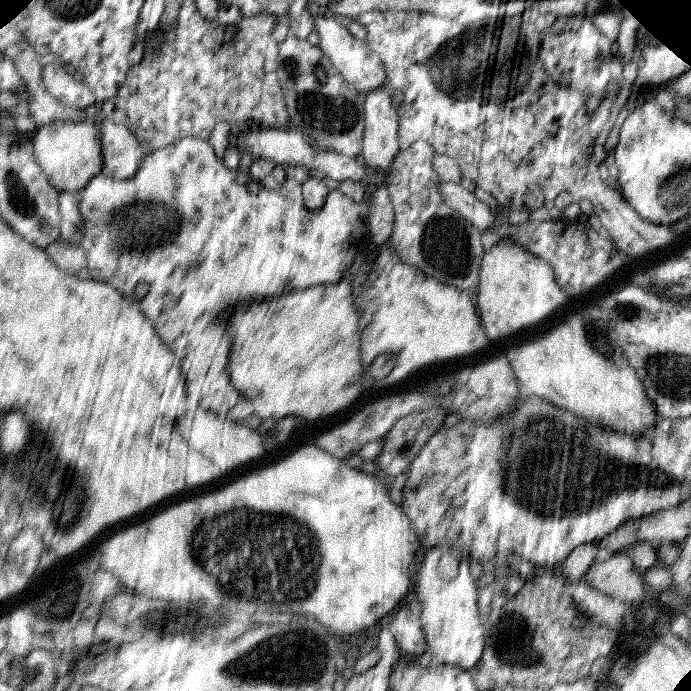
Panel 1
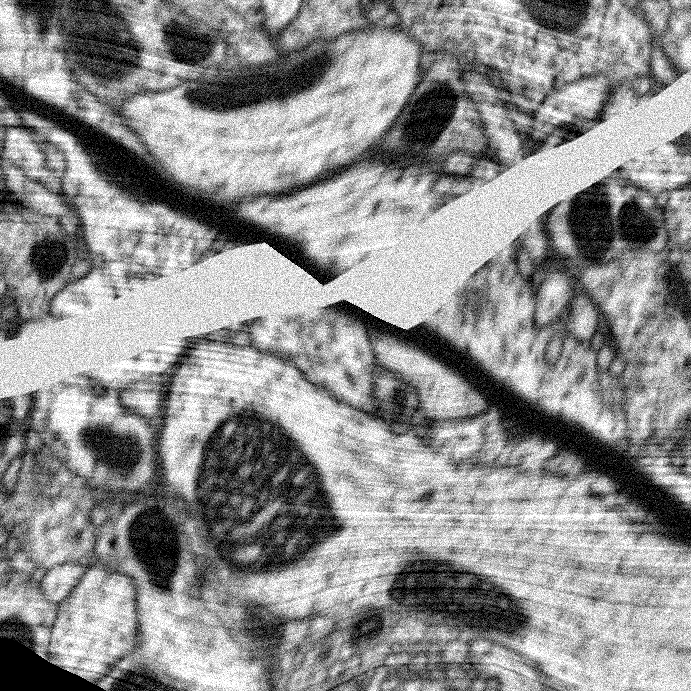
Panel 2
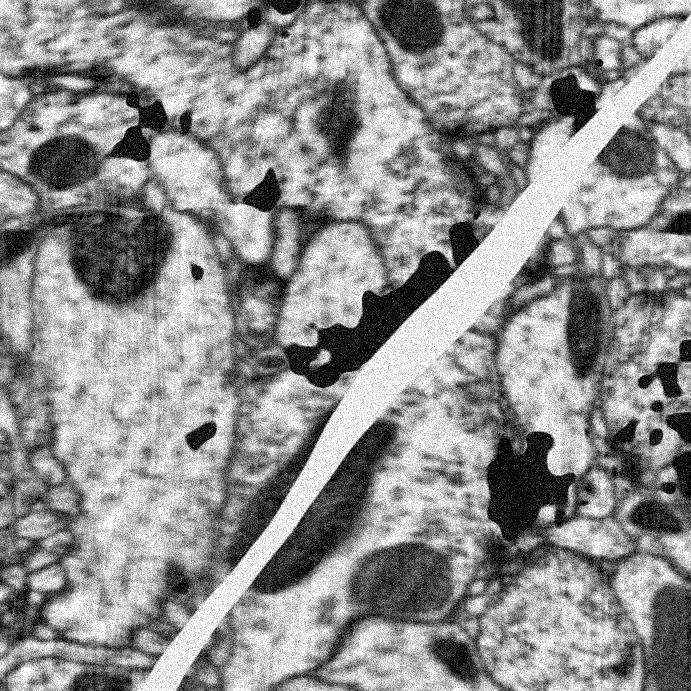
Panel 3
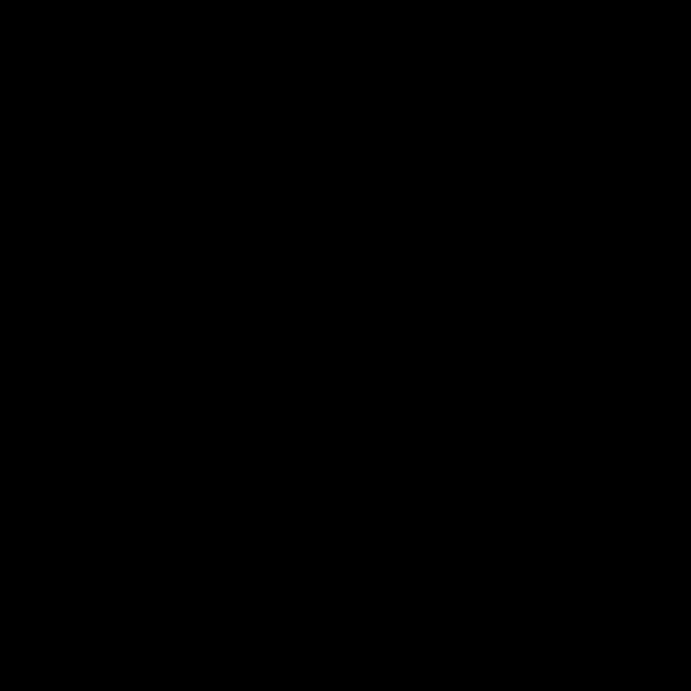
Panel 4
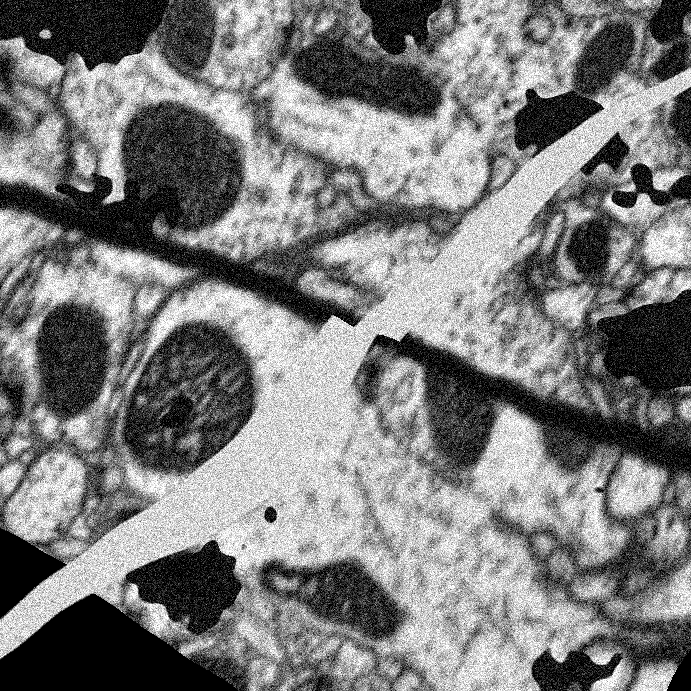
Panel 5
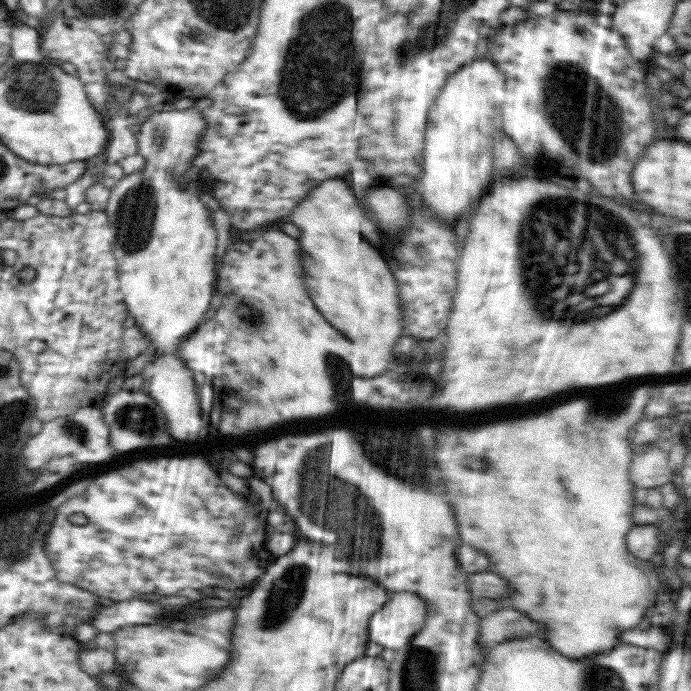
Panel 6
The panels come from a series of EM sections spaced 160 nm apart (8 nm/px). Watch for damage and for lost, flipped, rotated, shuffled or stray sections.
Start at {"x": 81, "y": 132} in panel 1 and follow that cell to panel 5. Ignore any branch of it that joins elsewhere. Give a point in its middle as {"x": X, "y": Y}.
{"x": 634, "y": 484}

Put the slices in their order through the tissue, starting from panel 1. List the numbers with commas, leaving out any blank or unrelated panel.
1, 2, 5, 6, 3

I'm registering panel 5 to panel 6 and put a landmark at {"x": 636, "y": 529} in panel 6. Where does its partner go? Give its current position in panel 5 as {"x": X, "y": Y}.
{"x": 408, "y": 676}

